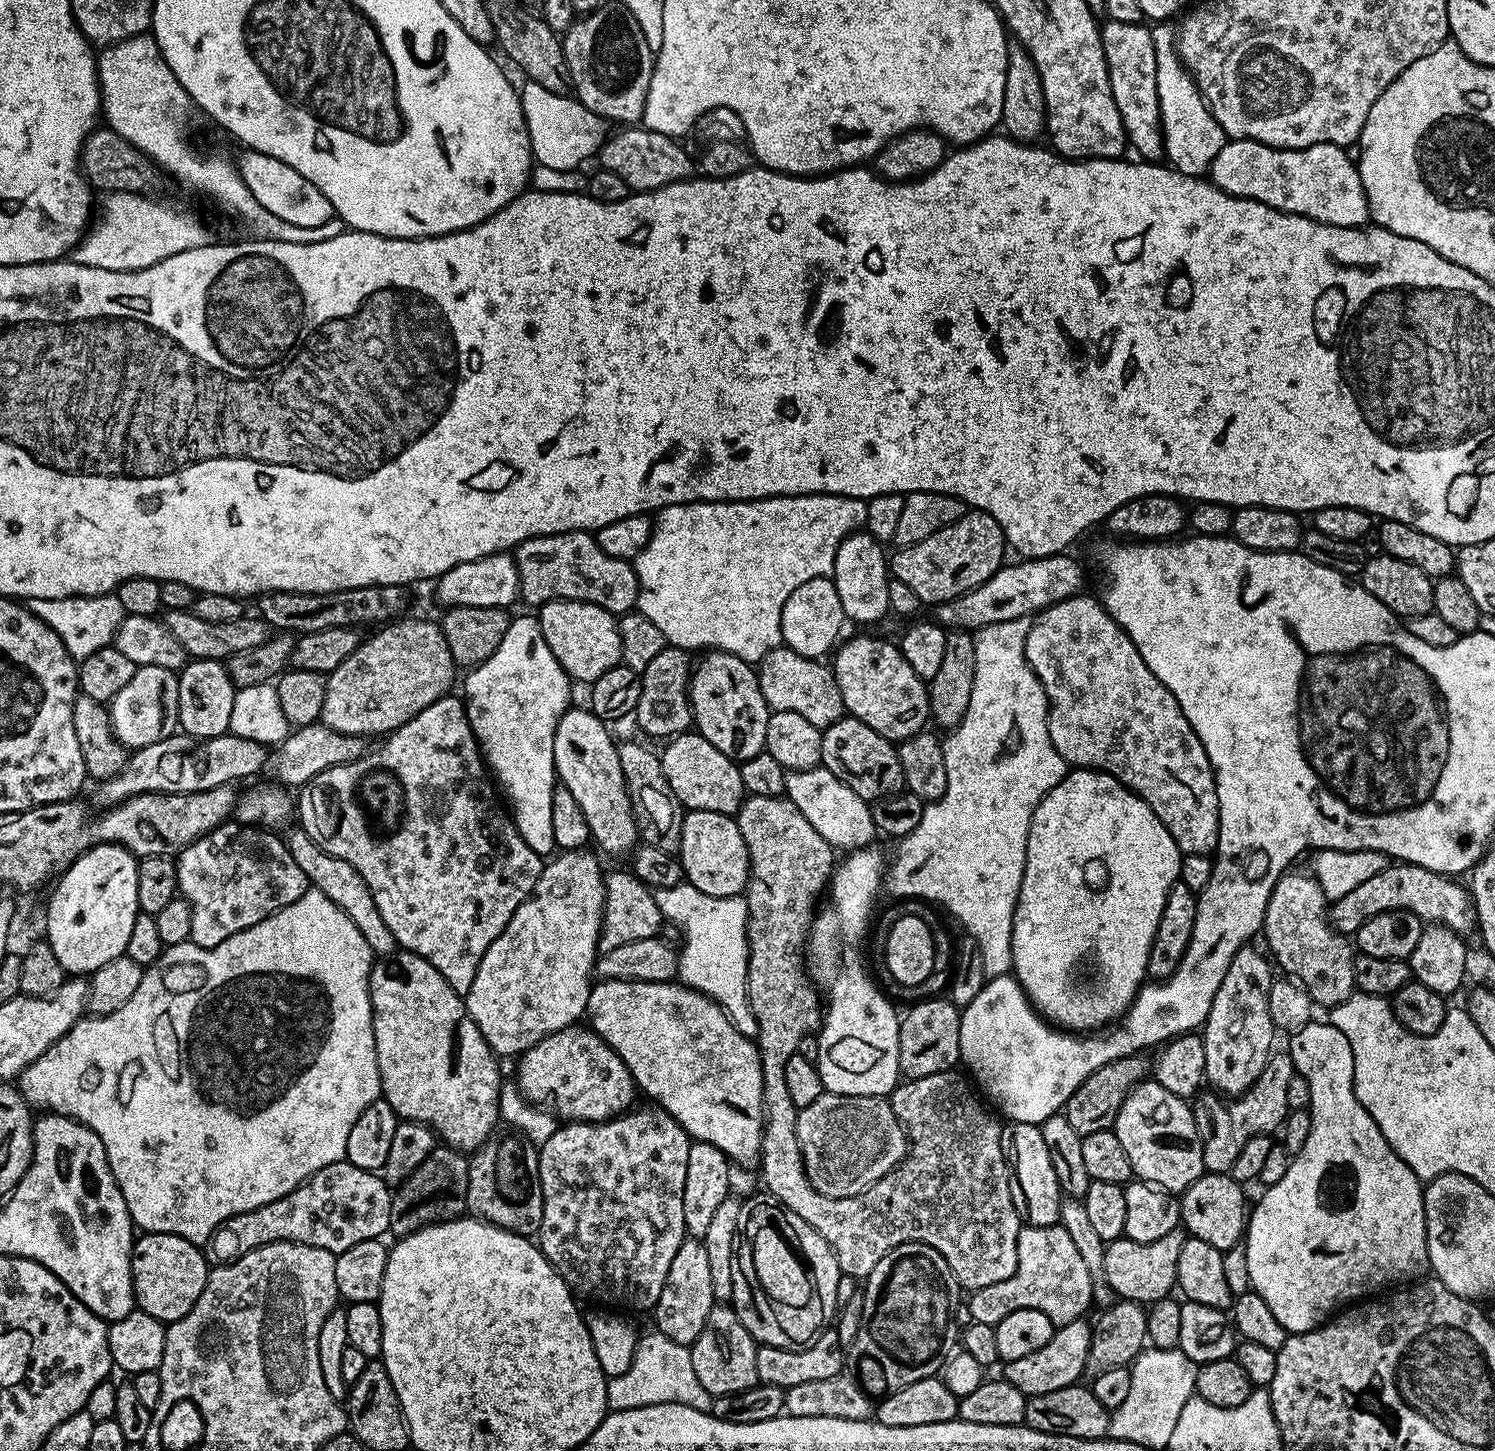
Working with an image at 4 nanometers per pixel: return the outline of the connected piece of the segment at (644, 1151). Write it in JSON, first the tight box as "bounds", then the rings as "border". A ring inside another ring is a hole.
{"bounds":[538,1102,693,1312],"border":[[[651,1102],[642,1104],[623,1112],[621,1116],[597,1124],[561,1123],[557,1131],[550,1135],[550,1140],[538,1148],[540,1153],[538,1174],[542,1178],[542,1226],[538,1233],[540,1253],[552,1263],[556,1273],[568,1283],[568,1287],[581,1301],[596,1300],[592,1302],[600,1306],[611,1306],[616,1310],[637,1308],[640,1312],[646,1311],[647,1308],[648,1311],[655,1309],[662,1294],[662,1286],[666,1286],[666,1274],[670,1274],[670,1262],[674,1262],[678,1246],[682,1246],[682,1242],[686,1239],[682,1198],[686,1186],[686,1162],[690,1162],[690,1146],[693,1143],[687,1130],[667,1110]]]}

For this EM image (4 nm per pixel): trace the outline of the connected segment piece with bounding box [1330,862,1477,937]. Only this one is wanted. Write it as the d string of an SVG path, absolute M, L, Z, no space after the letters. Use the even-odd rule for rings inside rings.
M1403 862L1389 863L1382 874L1374 874L1362 886L1350 890L1346 898L1331 901L1330 919L1335 931L1341 936L1351 937L1363 924L1370 922L1378 914L1387 912L1409 912L1421 922L1441 924L1461 934L1477 927L1476 908L1473 906L1469 893L1464 892L1456 884L1451 884L1449 877L1443 872L1431 872L1417 864Z

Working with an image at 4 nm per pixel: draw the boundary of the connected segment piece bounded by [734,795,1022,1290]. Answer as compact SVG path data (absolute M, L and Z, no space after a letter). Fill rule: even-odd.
M785 795L748 796L744 803L741 804L740 810L734 818L738 822L738 830L742 830L742 842L746 842L748 857L752 863L752 872L748 876L748 887L746 889L746 899L748 901L748 1005L756 1019L756 1034L754 1039L756 1047L760 1049L760 1061L764 1067L764 1085L762 1086L762 1098L764 1099L764 1137L762 1138L762 1146L760 1147L758 1172L762 1177L763 1187L764 1184L768 1187L765 1188L767 1195L778 1198L778 1202L782 1202L790 1210L794 1210L794 1214L798 1214L798 1218L802 1218L802 1222L806 1222L806 1226L818 1230L818 1234L822 1234L822 1238L826 1238L829 1246L836 1251L841 1273L846 1275L867 1278L870 1270L874 1270L874 1267L890 1250L904 1244L921 1243L934 1247L934 1249L938 1250L946 1258L947 1265L950 1266L952 1273L956 1275L956 1283L961 1289L975 1290L982 1286L994 1286L994 1282L1006 1282L1006 1278L1010 1278L1016 1273L1016 1267L1018 1266L1018 1234L1022 1227L1022 1221L1018 1210L1014 1210L1014 1202L1010 1198L1009 1168L1004 1154L1004 1147L1001 1144L1003 1125L995 1116L995 1113L993 1112L992 1114L982 1104L981 1100L976 1096L977 1089L966 1076L964 1078L958 1074L959 1071L948 1069L946 1071L939 1071L938 1074L927 1075L926 1078L907 1079L901 1081L895 1091L890 1094L889 1100L895 1116L898 1117L913 1140L910 1155L906 1156L902 1163L897 1165L897 1168L891 1171L890 1174L884 1175L882 1179L872 1184L866 1191L859 1192L858 1195L851 1196L850 1198L830 1198L826 1194L818 1194L818 1190L814 1190L814 1186L808 1181L808 1175L804 1169L804 1158L800 1155L800 1147L798 1146L798 1138L796 1137L796 1113L798 1110L794 1106L794 1101L790 1098L790 1090L786 1087L786 1062L790 1062L790 1058L797 1055L796 1047L804 1034L811 1033L818 1024L818 1012L816 1016L817 989L813 987L809 977L806 975L806 964L802 959L801 953L805 951L814 913L818 908L816 899L819 896L821 899L825 895L832 878L834 871L834 859L832 860L832 855L834 855L834 849L832 845L826 842L826 838L822 838L822 834L818 834L818 830L814 830L814 826L810 826L810 822L802 815L802 810L798 810L798 806L794 806L794 802L790 802Z

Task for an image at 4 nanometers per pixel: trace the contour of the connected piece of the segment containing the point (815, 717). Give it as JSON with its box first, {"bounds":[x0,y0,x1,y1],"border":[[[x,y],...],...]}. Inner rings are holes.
{"bounds":[758,646,846,728],"border":[[[787,646],[776,648],[766,654],[758,665],[762,695],[772,712],[793,712],[802,714],[806,722],[815,728],[829,728],[846,714],[842,702],[842,690],[838,690],[836,675],[827,663],[810,656],[800,656]]]}

